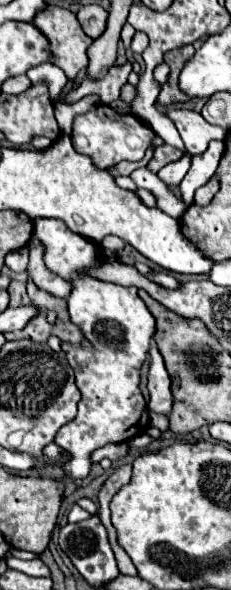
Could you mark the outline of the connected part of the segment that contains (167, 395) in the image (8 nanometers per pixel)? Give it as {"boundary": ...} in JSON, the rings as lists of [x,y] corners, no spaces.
{"boundary":[[[151,346],[151,368],[149,368],[149,410],[169,416],[173,410],[173,394],[171,394],[171,380],[165,370],[163,358],[157,350],[157,346]]]}

